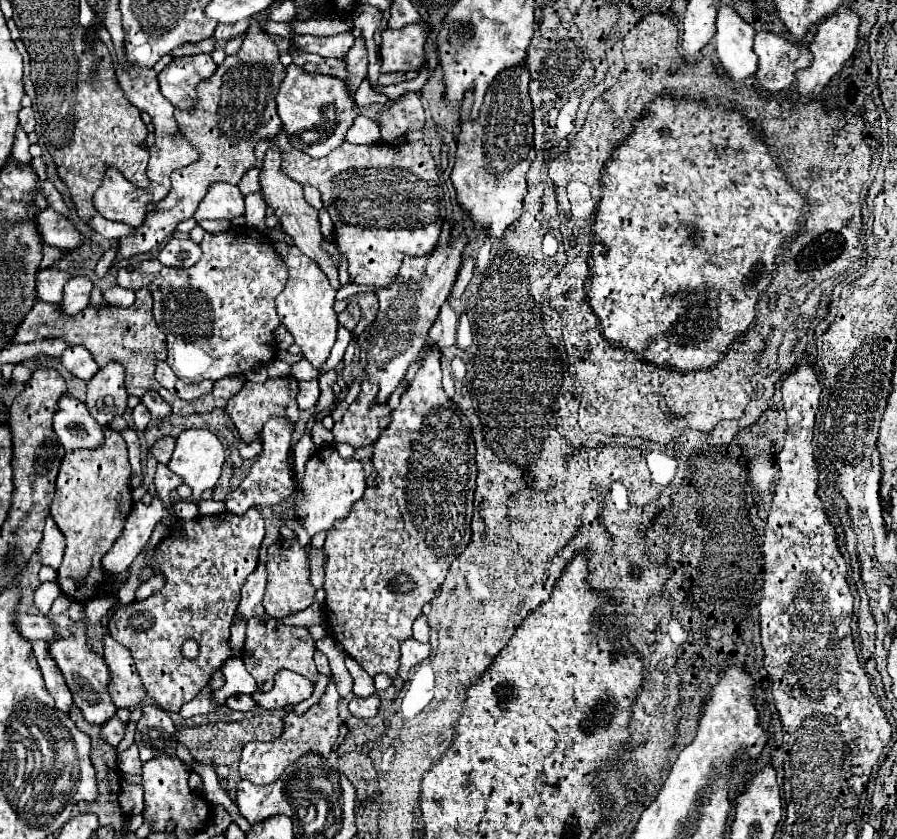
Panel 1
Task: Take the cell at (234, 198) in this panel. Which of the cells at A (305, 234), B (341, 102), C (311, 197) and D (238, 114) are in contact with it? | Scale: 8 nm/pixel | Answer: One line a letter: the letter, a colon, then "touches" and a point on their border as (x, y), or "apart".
A: touches (240, 190)
B: apart
C: apart
D: touches (209, 189)

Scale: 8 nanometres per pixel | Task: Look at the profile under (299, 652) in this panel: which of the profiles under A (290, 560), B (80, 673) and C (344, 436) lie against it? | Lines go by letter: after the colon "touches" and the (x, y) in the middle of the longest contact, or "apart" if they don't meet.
A: touches (272, 617)
B: apart
C: apart

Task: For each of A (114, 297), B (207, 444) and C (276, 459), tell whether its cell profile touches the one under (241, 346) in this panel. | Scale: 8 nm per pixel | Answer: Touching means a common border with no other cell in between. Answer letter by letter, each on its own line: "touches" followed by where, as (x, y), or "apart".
A: touches (125, 288)
B: apart
C: apart

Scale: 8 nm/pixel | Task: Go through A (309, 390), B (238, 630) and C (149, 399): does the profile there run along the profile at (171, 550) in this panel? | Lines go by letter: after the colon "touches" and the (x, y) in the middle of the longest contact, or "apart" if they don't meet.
A: apart
B: touches (229, 637)
C: apart

